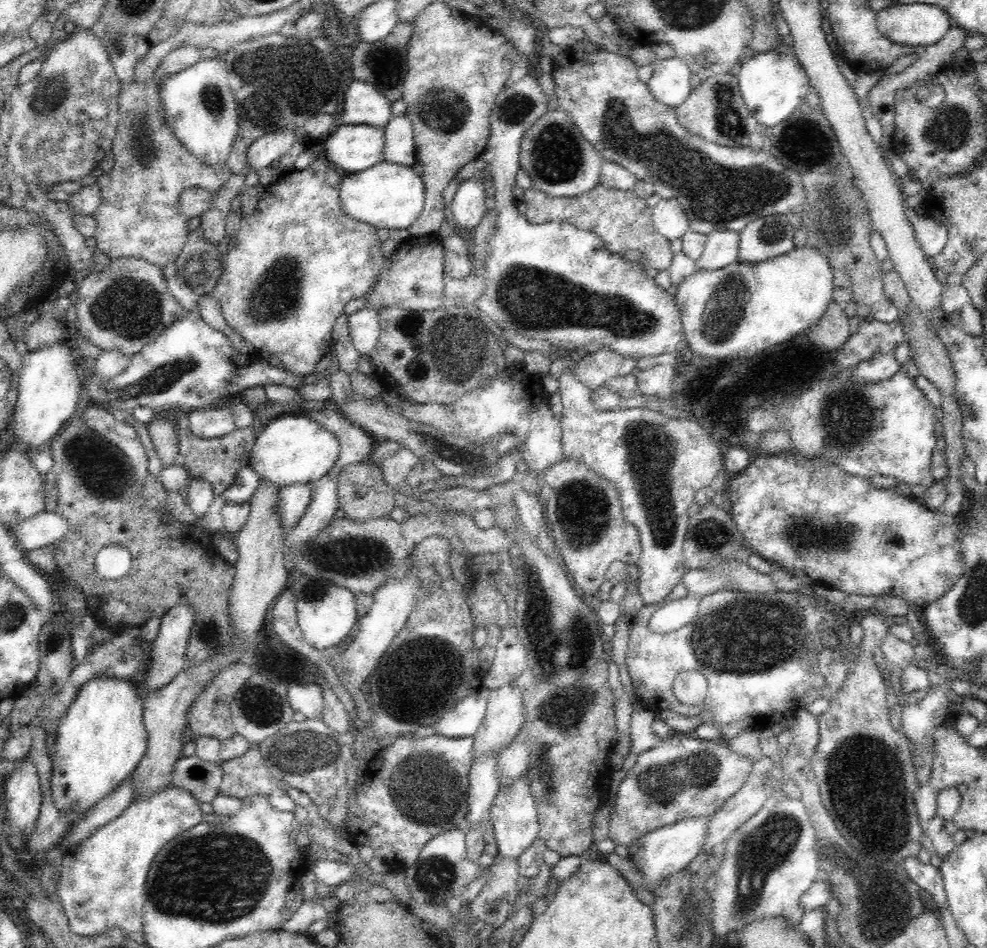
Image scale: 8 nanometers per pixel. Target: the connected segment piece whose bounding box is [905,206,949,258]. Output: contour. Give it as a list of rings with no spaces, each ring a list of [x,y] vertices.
[[[906,206],[905,213],[910,224],[913,224],[915,239],[921,244],[926,256],[936,256],[948,242],[948,229],[945,224],[926,215],[920,216],[910,206]]]

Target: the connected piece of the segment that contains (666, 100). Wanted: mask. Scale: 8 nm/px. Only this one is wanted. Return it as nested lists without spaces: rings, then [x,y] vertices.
[[[678,57],[657,60],[647,83],[654,99],[667,107],[678,107],[688,98],[691,71]]]

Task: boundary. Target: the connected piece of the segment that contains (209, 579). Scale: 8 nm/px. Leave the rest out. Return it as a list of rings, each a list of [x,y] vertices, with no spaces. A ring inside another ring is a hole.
[[[74,418],[68,419],[68,422],[64,424],[64,428],[62,428],[62,432],[58,432],[58,436],[54,436],[54,440],[52,440],[52,458],[54,464],[51,470],[57,477],[57,508],[55,514],[64,518],[68,522],[69,527],[69,531],[62,536],[60,541],[54,544],[54,562],[56,562],[56,568],[58,568],[69,581],[76,583],[77,587],[86,595],[87,601],[85,610],[95,619],[95,623],[100,627],[106,628],[110,628],[113,625],[120,628],[125,626],[143,626],[152,617],[162,618],[166,615],[166,612],[170,612],[170,608],[174,605],[178,603],[186,604],[194,612],[194,625],[190,633],[185,656],[187,664],[196,664],[196,662],[200,662],[200,660],[206,660],[206,658],[210,658],[210,656],[222,652],[222,650],[230,644],[230,640],[232,640],[233,629],[231,628],[231,619],[228,611],[228,596],[230,596],[235,568],[233,564],[229,564],[221,556],[216,546],[214,546],[213,534],[202,531],[196,524],[181,524],[167,509],[160,512],[162,509],[150,509],[146,507],[146,500],[144,500],[144,495],[142,495],[144,481],[138,481],[138,477],[134,475],[128,457],[115,444],[108,442],[108,440],[104,440],[102,436],[98,436],[98,434],[94,434],[94,432],[90,432],[90,428],[84,426],[84,422],[80,422],[80,420],[74,420]],[[111,545],[119,545],[128,548],[128,551],[132,554],[132,568],[129,574],[118,580],[110,580],[109,578],[101,577],[95,569],[95,560],[98,552],[100,552],[102,548]]]

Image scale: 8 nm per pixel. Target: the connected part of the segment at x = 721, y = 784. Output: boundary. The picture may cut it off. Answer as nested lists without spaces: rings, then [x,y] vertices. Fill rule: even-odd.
[[[673,732],[666,739],[660,739],[658,746],[639,754],[633,768],[627,771],[617,791],[607,836],[616,845],[624,844],[629,847],[634,840],[666,824],[674,824],[682,819],[708,817],[720,810],[725,802],[744,786],[752,768],[753,762],[750,759],[732,752],[725,742],[700,739],[689,732],[683,733],[680,738],[678,733]]]

